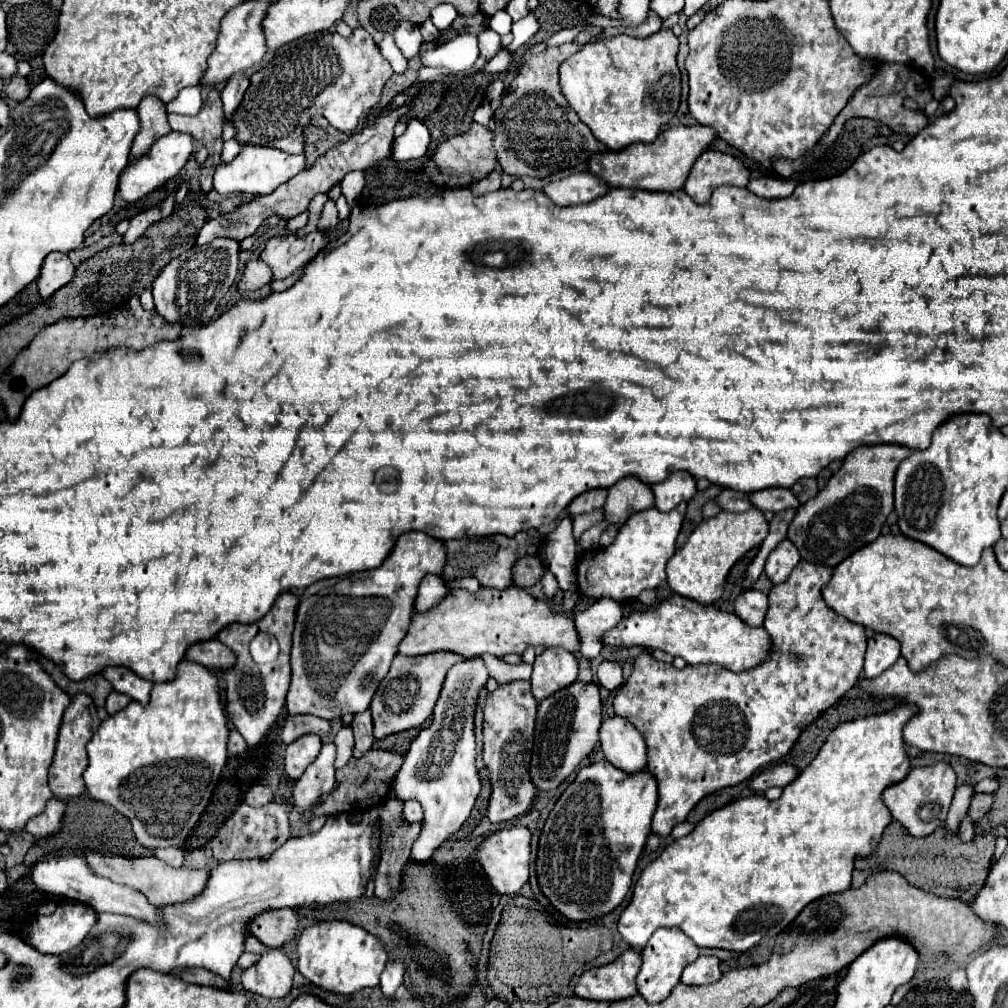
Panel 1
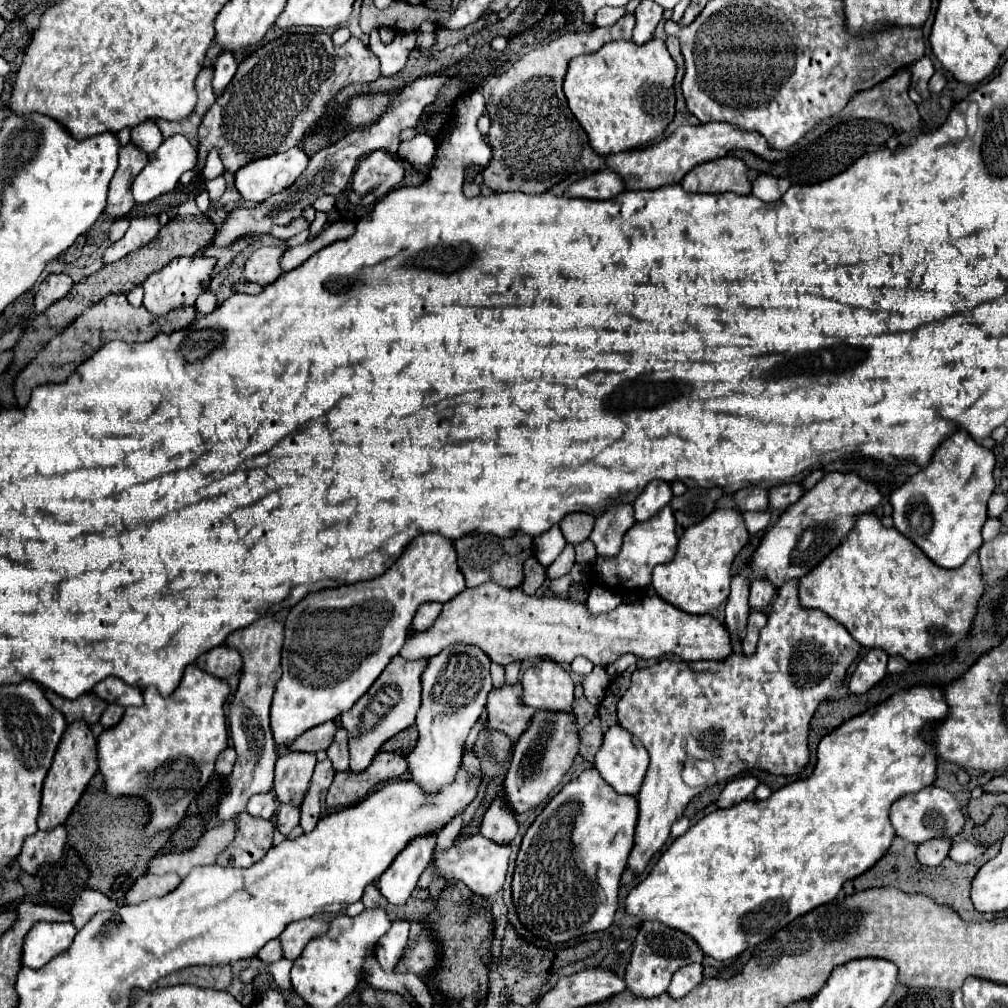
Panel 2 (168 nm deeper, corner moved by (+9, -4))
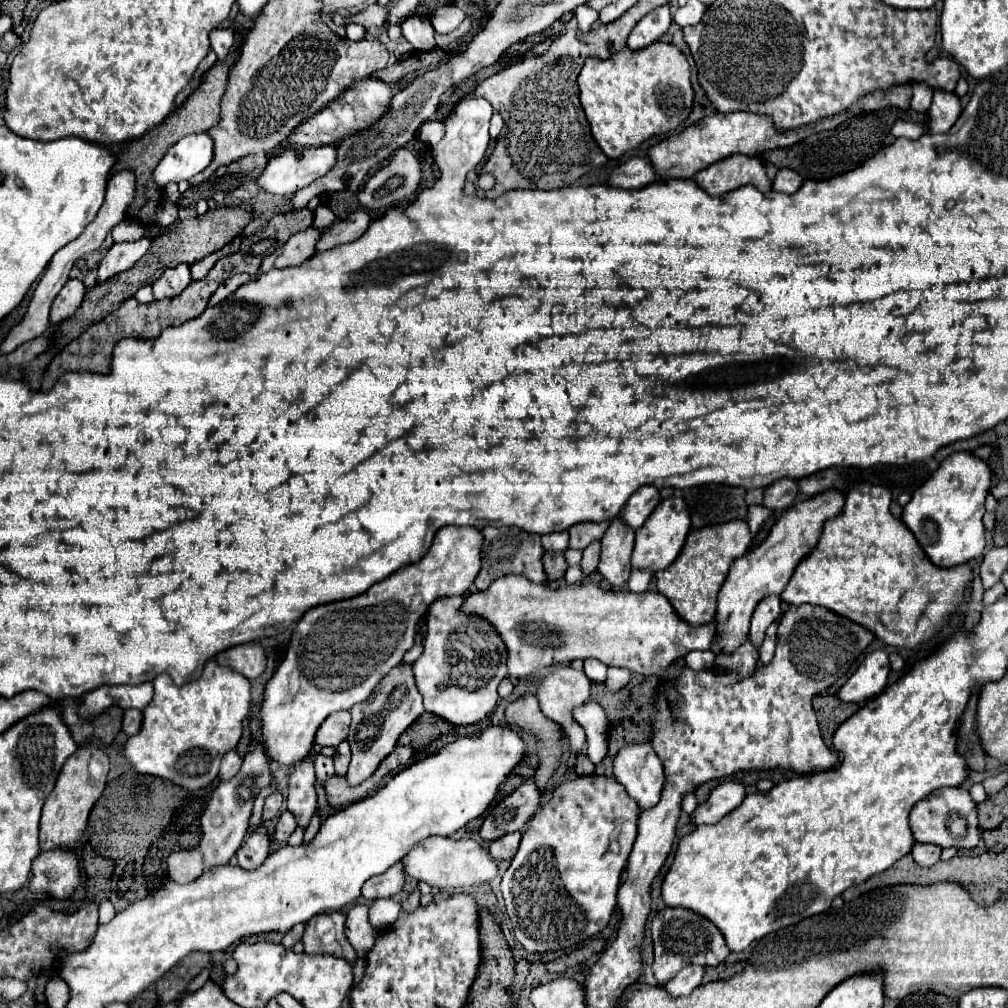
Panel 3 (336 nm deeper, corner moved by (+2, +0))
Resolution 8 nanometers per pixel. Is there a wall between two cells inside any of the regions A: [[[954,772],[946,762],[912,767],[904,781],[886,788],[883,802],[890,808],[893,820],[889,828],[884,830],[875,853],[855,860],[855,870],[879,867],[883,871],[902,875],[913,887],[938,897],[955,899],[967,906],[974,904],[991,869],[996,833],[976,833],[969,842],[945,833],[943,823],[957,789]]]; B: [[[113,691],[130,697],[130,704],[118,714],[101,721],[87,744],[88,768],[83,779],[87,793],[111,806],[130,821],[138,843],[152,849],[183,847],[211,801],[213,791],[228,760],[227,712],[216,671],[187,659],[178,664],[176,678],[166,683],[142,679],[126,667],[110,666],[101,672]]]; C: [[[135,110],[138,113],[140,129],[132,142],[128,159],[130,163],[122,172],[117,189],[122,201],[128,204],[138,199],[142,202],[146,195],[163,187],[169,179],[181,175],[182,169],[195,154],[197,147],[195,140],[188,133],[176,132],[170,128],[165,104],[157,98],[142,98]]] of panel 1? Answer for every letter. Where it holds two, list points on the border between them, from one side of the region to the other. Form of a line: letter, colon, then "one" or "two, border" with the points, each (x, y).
A: two, border (893, 820), (895, 819), (910, 834), (917, 837), (923, 837), (939, 826), (942, 826)
B: two, border (154, 683), (151, 686), (150, 698), (146, 704), (143, 705), (136, 700), (131, 700)
C: two, border (172, 131), (160, 136), (145, 154), (130, 163)

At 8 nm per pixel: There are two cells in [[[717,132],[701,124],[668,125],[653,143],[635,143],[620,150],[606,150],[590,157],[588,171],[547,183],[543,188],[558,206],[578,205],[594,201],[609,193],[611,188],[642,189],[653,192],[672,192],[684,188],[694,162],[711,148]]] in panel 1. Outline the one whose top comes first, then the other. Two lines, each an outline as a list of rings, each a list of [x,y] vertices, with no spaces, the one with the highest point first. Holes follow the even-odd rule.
[[[701,124],[668,125],[653,143],[635,143],[620,150],[606,150],[590,157],[588,172],[596,175],[610,188],[642,189],[653,192],[672,192],[684,188],[694,162],[711,148],[717,132]]]
[[[580,172],[554,180],[543,187],[552,201],[558,206],[578,205],[594,201],[609,193],[610,186],[592,173]]]

